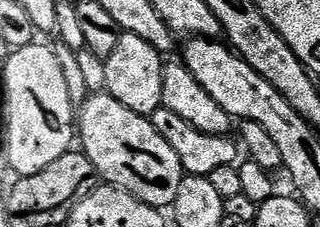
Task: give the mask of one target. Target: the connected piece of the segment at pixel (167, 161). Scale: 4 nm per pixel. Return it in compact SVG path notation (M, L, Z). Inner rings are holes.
M93 94L79 108L79 148L87 158L91 158L91 166L95 166L98 177L106 185L122 188L143 203L150 204L158 210L168 209L175 202L175 194L179 194L182 178L187 175L179 162L179 154L167 146L167 142L155 130L152 119L135 114L135 110L127 110L123 102L108 94Z

